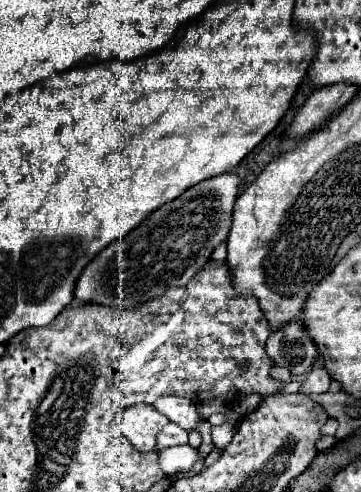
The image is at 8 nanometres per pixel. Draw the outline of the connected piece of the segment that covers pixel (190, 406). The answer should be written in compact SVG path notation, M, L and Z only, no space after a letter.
M164 396L164 398L154 402L154 408L158 412L162 412L164 416L168 416L170 422L178 424L180 428L184 428L186 432L196 430L198 424L202 422L202 416L198 414L196 404L192 400L188 400L188 398L178 398L178 396L174 396L174 398L168 396L166 398Z

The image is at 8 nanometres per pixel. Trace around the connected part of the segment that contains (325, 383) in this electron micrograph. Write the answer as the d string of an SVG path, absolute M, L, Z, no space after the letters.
M316 366L306 374L306 380L300 386L300 394L322 394L322 392L328 392L330 382L332 380L330 380L328 372L322 366Z

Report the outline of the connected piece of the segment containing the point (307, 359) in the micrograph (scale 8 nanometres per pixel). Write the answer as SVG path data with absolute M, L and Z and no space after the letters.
M292 322L288 324L288 328L272 332L266 342L266 354L270 356L274 366L288 368L292 376L308 372L318 358L318 350L300 322Z

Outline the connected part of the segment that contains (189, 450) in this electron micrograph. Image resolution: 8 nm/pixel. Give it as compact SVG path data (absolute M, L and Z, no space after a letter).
M190 444L164 448L164 452L158 452L158 456L160 456L160 466L164 468L166 476L188 472L200 460L198 448L192 448Z

